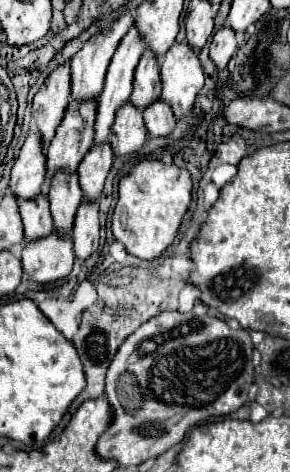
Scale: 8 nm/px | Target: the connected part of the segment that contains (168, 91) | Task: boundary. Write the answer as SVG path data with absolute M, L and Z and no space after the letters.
M173 44L161 66L163 92L161 100L167 102L177 120L193 114L197 94L203 90L205 76L195 50L187 44Z

